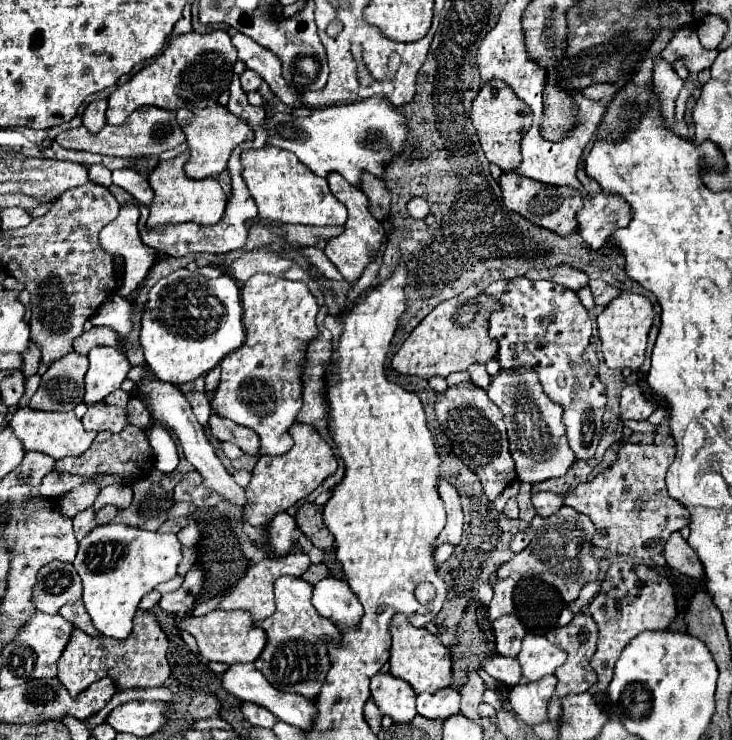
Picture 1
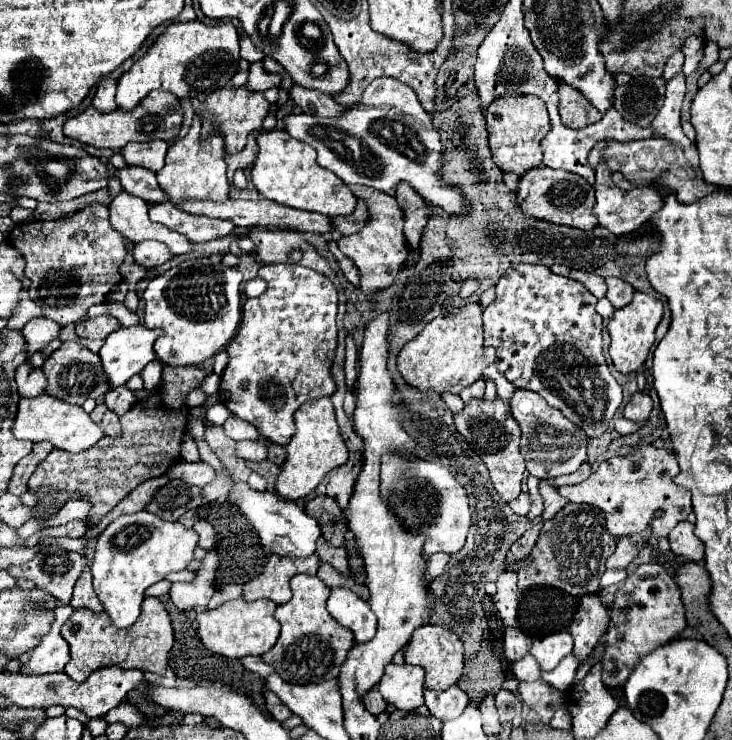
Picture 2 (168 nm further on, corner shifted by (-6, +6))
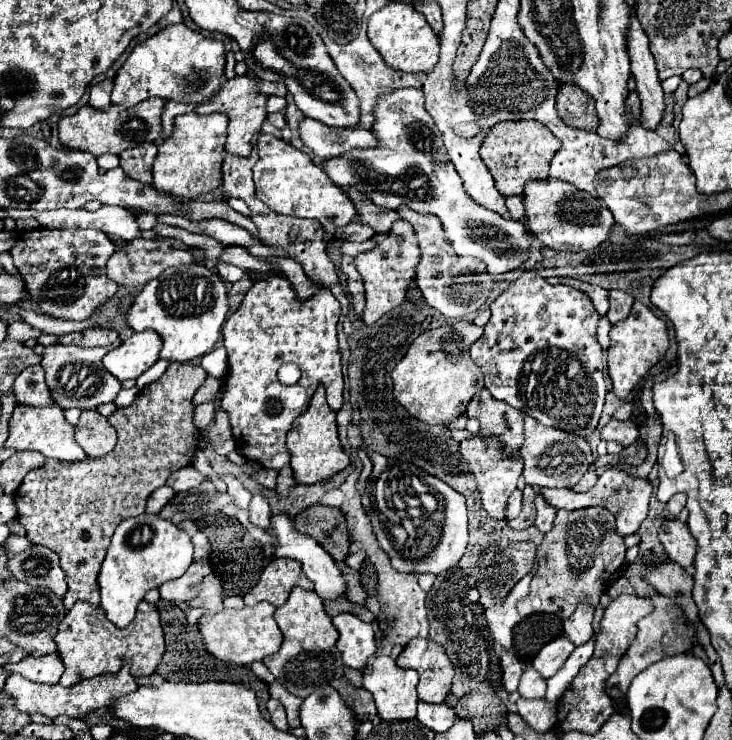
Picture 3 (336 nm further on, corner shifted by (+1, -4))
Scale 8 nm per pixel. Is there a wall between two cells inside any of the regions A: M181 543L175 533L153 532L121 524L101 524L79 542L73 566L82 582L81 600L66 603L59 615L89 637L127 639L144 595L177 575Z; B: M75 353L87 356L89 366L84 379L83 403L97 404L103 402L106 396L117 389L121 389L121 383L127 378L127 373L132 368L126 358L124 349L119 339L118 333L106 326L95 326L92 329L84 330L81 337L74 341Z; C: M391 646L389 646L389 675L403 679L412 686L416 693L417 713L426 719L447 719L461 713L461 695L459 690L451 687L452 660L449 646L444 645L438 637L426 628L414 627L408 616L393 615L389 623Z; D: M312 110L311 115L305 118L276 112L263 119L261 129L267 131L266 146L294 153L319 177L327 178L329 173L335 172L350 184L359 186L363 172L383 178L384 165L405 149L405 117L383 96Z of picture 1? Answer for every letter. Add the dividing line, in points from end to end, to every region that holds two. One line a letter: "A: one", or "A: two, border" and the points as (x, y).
A: two, border (81, 600), (93, 627), (101, 635)
B: two, border (121, 347), (98, 345), (87, 356)
C: two, border (450, 687), (445, 686), (434, 692), (420, 692), (416, 696)
D: one

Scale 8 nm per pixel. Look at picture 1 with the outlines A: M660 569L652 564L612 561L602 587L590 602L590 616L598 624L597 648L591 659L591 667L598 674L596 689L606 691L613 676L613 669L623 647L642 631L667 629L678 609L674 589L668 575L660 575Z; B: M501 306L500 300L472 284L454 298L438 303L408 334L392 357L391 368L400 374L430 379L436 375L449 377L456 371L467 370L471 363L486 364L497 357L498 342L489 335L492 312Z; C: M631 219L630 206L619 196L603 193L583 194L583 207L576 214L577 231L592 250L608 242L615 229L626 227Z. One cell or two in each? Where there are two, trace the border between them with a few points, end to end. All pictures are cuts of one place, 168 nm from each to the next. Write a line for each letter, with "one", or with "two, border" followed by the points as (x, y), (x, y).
A: one
B: one
C: one

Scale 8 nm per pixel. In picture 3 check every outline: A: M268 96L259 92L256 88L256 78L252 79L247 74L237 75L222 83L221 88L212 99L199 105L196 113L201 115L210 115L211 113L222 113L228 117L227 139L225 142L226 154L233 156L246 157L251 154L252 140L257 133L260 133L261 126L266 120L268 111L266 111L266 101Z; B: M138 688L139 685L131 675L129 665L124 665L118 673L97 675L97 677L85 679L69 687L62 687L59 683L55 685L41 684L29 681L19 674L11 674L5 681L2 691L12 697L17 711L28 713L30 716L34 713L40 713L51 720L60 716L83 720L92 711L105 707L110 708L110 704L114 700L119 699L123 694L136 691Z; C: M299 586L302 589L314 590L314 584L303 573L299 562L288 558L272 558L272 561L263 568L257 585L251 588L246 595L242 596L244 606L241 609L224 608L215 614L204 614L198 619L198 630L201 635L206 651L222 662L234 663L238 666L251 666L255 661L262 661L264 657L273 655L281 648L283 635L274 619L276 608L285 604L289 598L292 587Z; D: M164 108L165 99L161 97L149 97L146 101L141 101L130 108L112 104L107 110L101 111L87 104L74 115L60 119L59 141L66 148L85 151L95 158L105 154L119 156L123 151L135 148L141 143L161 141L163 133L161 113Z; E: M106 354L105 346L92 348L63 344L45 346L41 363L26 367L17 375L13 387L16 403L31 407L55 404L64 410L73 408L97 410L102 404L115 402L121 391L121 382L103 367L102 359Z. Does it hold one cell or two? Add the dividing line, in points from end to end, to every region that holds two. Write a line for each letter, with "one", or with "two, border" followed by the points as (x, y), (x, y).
A: one
B: one
C: two, border (244, 606), (253, 605), (265, 600), (275, 608)
D: one
E: two, border (40, 364), (44, 372), (44, 381), (53, 403)

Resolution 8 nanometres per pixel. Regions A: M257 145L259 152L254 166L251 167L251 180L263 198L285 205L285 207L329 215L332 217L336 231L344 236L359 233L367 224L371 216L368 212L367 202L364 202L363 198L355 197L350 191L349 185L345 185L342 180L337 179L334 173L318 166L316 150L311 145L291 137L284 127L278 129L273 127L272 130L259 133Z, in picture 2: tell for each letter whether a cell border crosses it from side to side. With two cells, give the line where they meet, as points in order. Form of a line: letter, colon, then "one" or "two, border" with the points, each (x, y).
A: two, border (357, 198), (355, 207), (349, 214), (332, 217)

